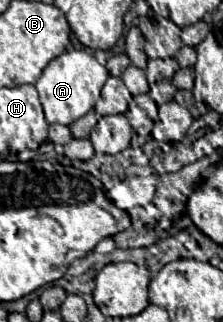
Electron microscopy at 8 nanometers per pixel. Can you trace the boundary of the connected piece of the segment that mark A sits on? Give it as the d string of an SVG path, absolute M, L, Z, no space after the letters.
M65 50L61 56L53 58L41 78L35 82L35 88L41 96L41 104L45 110L45 118L51 124L71 124L77 118L85 116L95 106L95 96L91 92L91 84L105 84L109 72L101 66L91 52L85 50Z

